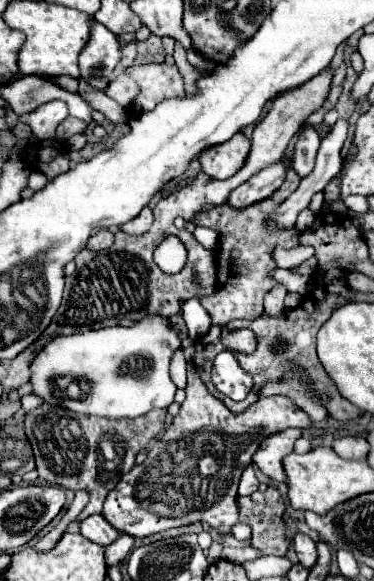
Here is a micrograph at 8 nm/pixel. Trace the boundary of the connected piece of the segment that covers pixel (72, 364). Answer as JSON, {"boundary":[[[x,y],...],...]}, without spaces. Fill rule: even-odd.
{"boundary":[[[149,316],[135,326],[113,326],[113,328],[101,328],[101,330],[89,330],[81,334],[71,336],[57,336],[53,338],[31,362],[31,386],[33,394],[39,396],[43,402],[51,406],[65,406],[71,412],[85,414],[85,416],[103,416],[103,418],[137,418],[147,414],[155,408],[167,408],[173,402],[177,386],[173,386],[173,380],[169,378],[169,358],[173,350],[181,346],[181,340],[177,334],[169,328],[169,320],[163,316]],[[59,376],[71,376],[75,380],[85,378],[89,384],[89,392],[85,398],[67,398],[57,396],[55,392],[55,380]]]}

